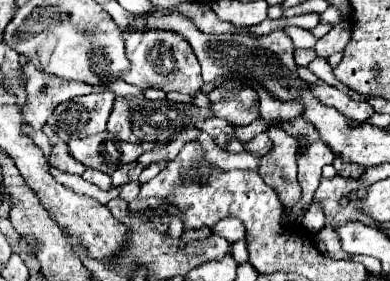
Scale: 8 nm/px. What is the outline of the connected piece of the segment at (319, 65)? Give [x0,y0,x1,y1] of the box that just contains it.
[308,57,368,101]

